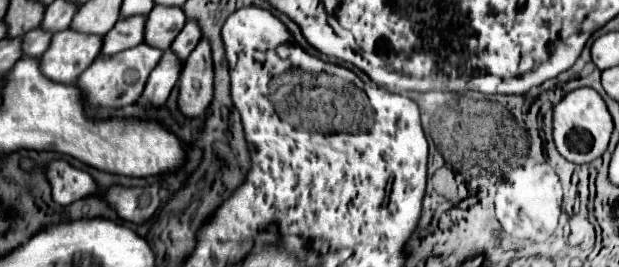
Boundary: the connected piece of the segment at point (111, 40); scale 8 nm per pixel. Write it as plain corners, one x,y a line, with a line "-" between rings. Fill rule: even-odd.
132,16
132,18
120,18
114,28
102,38
100,54
112,56
126,48
134,48
142,44
144,38
144,16

